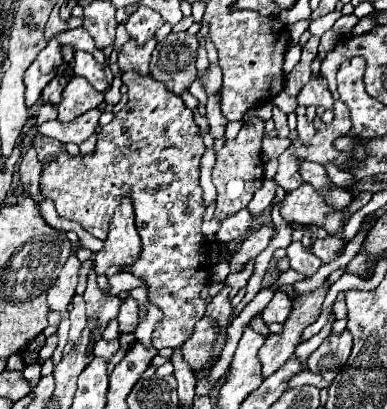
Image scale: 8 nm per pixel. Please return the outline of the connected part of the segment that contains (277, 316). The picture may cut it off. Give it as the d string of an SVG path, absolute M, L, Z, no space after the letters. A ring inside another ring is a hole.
M276 291L276 295L272 297L270 303L266 305L266 309L262 311L262 319L264 319L266 325L284 323L284 319L290 315L290 311L292 311L290 297L286 293L282 293L282 291Z

